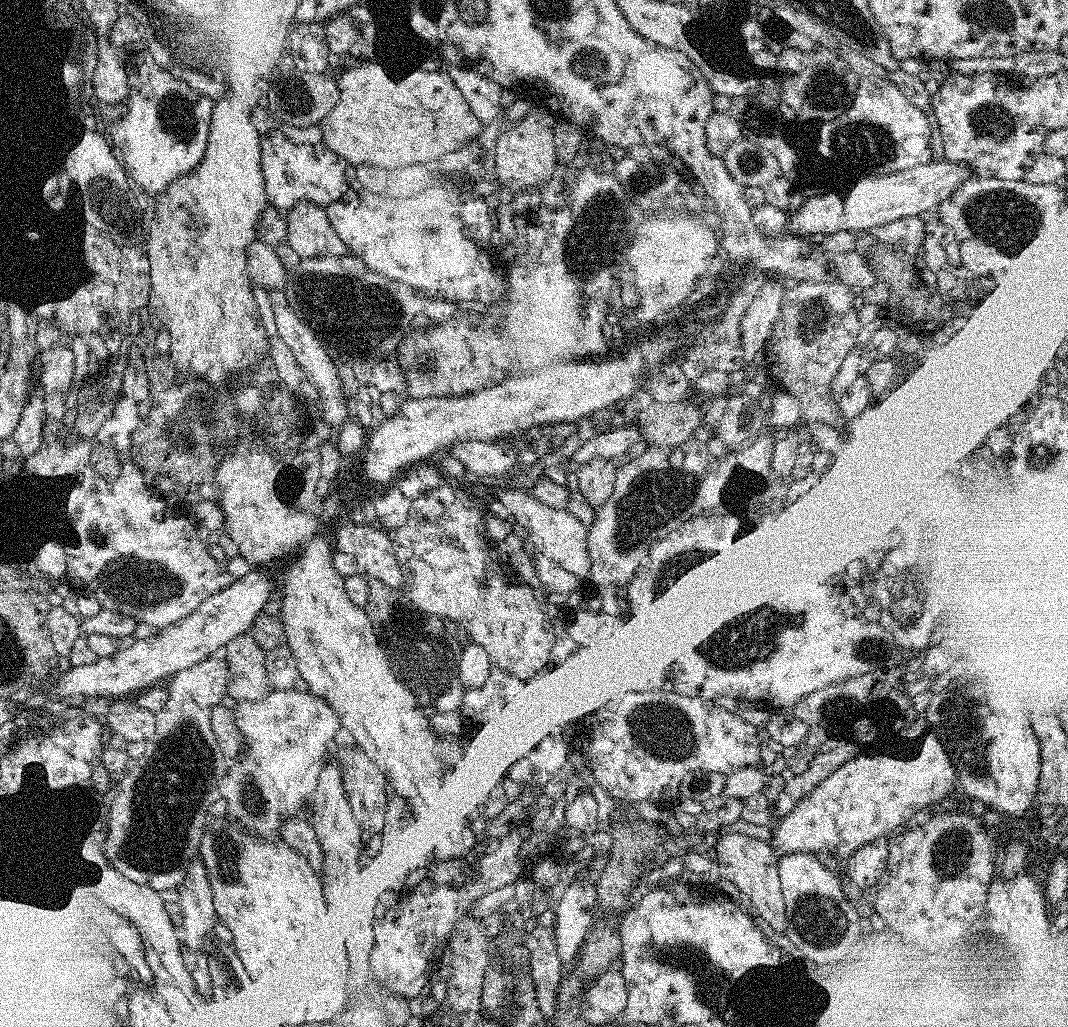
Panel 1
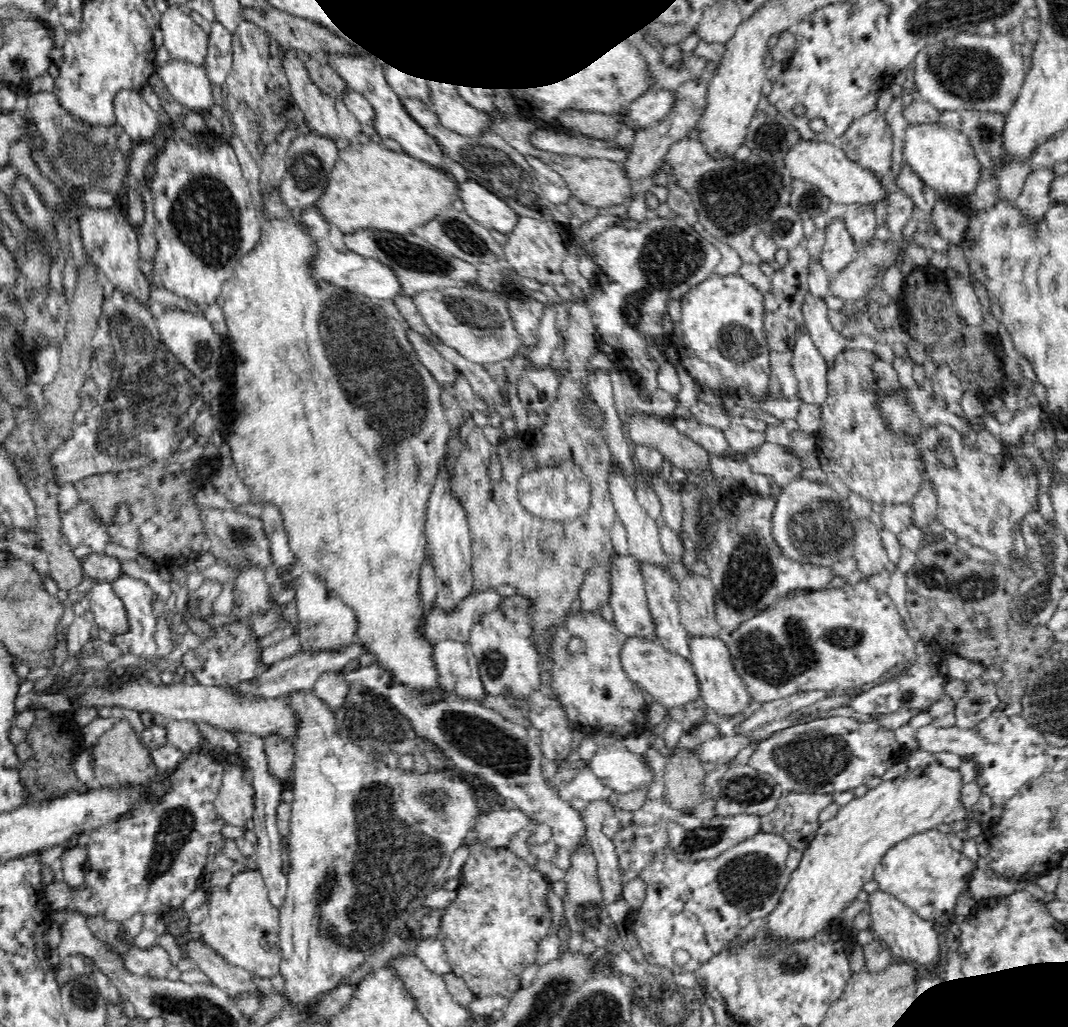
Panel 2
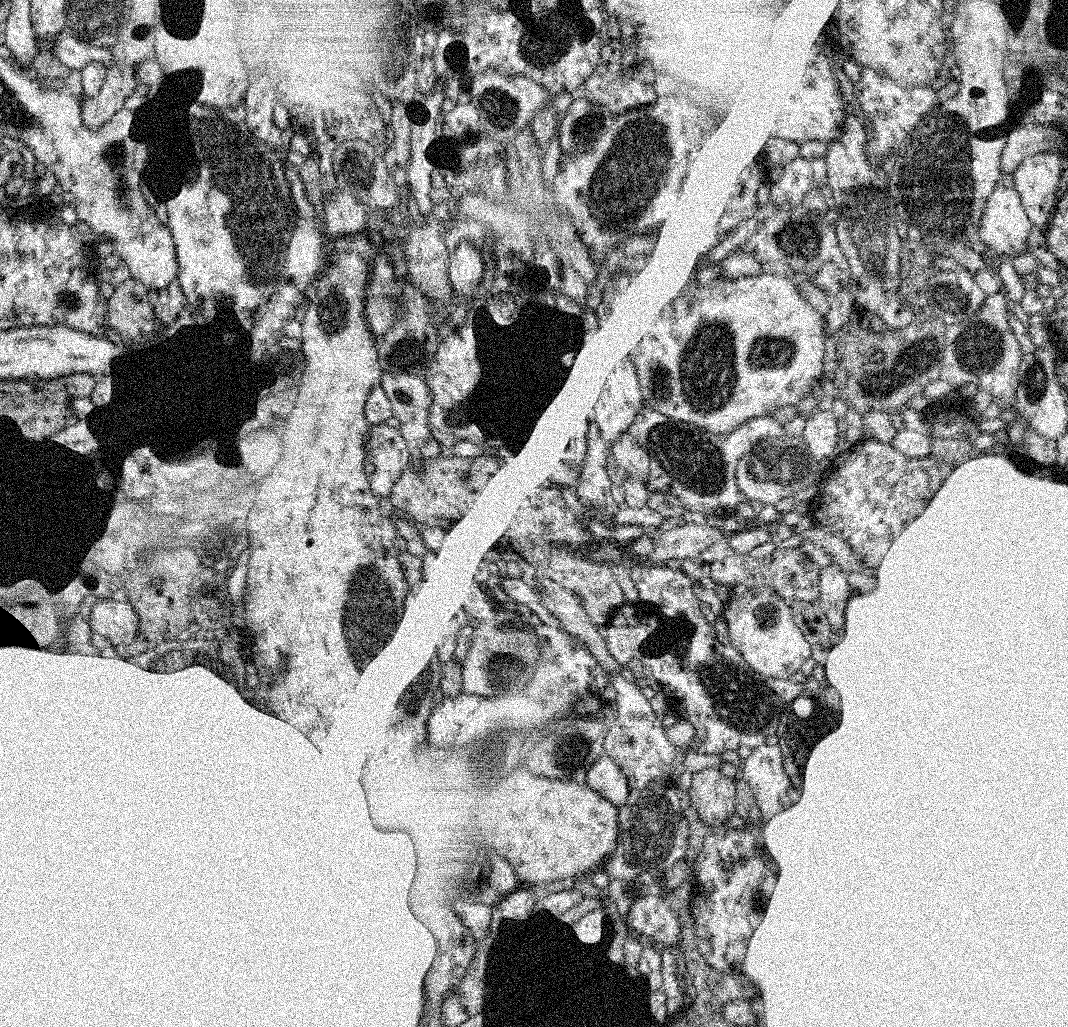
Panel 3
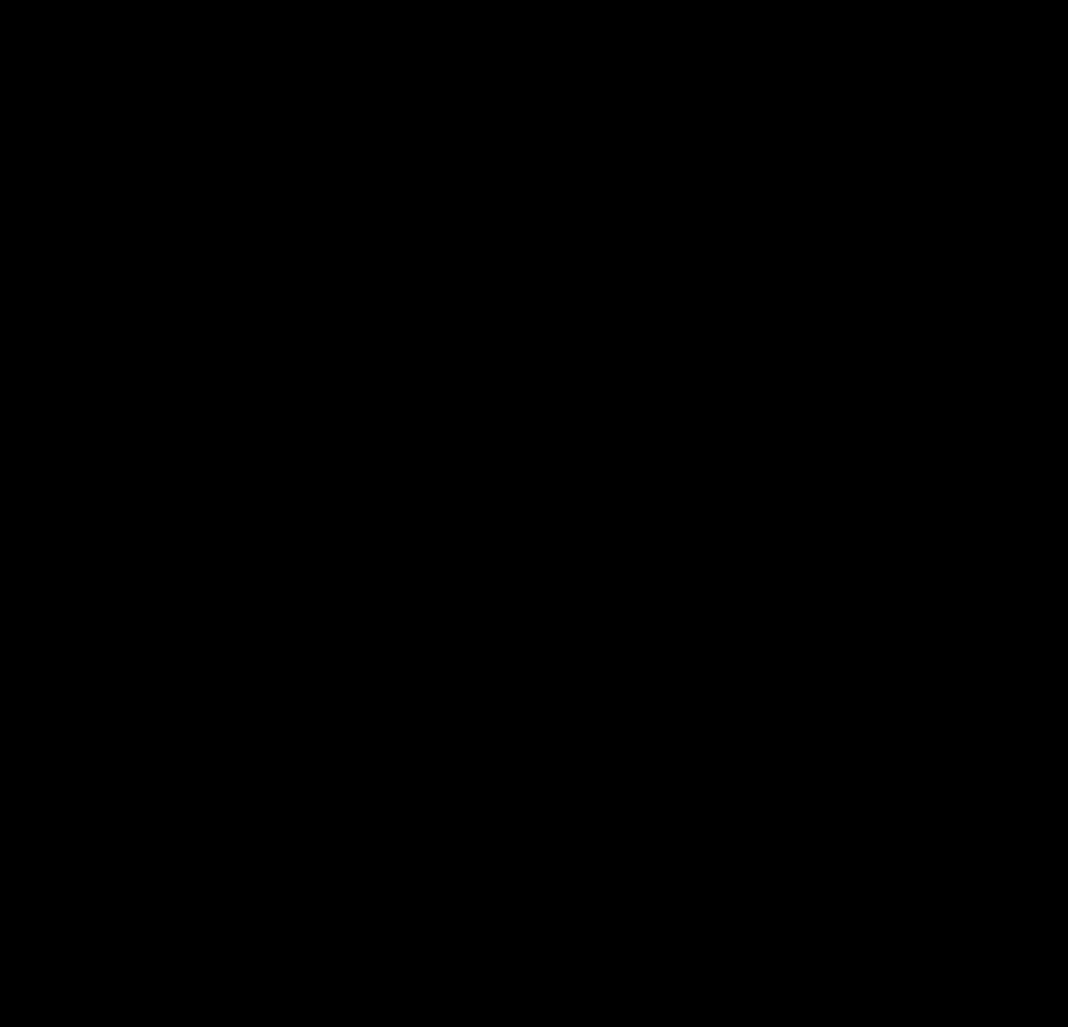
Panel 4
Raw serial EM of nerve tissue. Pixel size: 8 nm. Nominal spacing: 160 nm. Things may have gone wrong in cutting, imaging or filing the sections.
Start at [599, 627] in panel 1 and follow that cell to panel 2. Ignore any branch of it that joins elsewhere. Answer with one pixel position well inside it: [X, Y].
[665, 678]

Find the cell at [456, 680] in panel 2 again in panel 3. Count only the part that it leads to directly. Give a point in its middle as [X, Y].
[376, 411]

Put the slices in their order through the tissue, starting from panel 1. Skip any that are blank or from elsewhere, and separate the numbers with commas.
1, 3, 2

